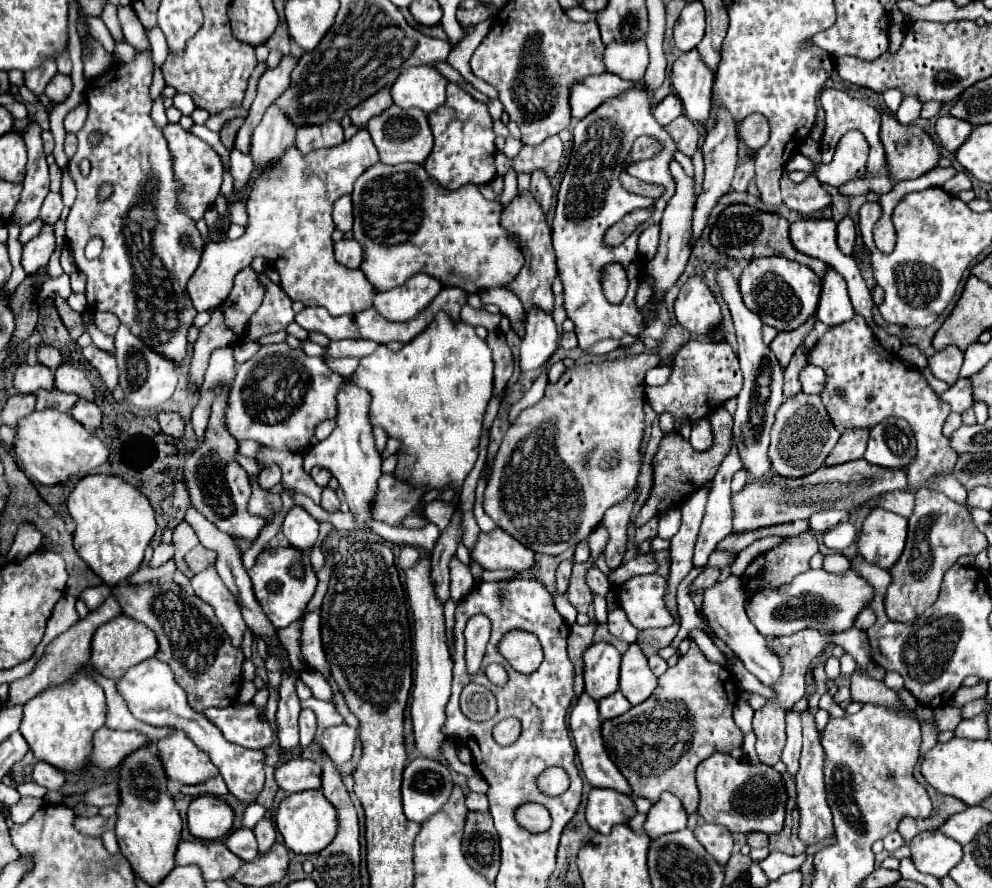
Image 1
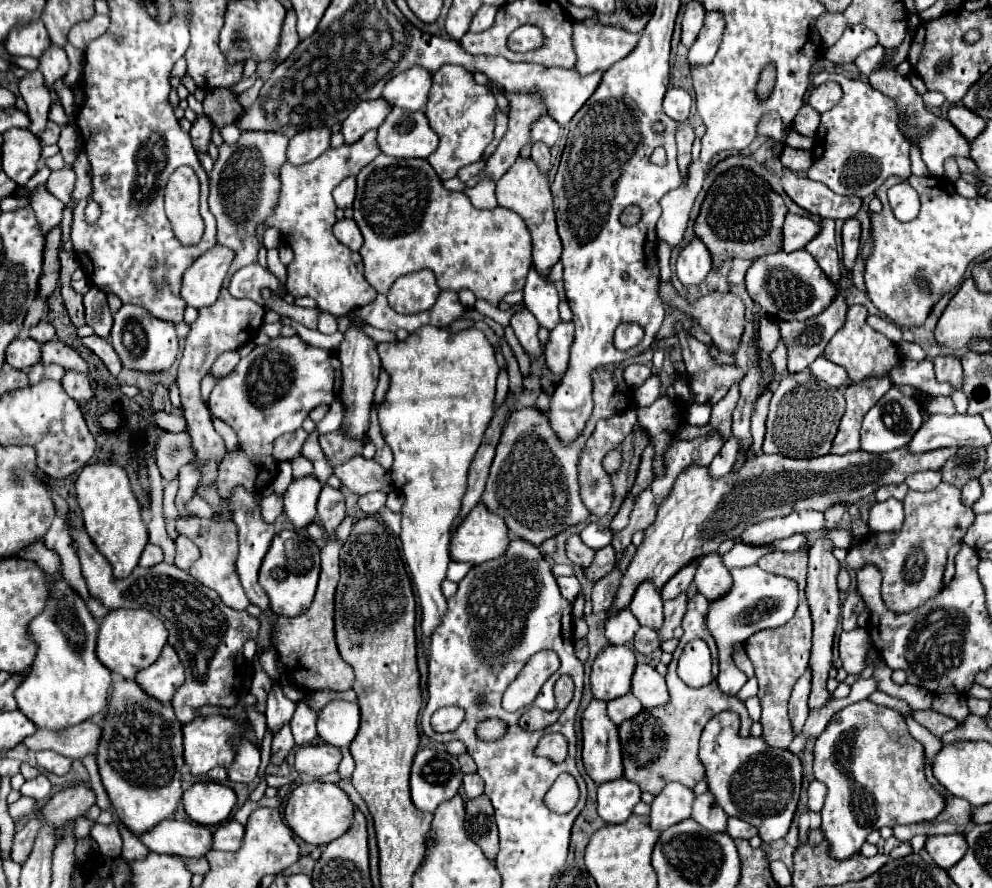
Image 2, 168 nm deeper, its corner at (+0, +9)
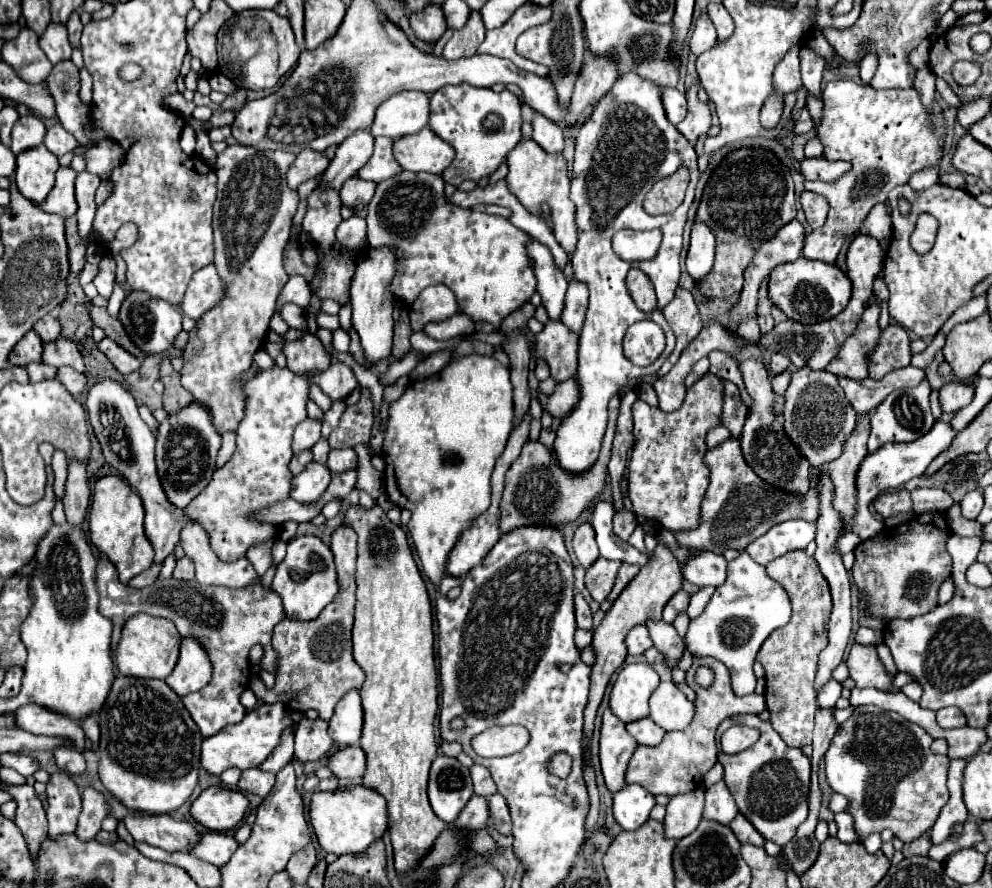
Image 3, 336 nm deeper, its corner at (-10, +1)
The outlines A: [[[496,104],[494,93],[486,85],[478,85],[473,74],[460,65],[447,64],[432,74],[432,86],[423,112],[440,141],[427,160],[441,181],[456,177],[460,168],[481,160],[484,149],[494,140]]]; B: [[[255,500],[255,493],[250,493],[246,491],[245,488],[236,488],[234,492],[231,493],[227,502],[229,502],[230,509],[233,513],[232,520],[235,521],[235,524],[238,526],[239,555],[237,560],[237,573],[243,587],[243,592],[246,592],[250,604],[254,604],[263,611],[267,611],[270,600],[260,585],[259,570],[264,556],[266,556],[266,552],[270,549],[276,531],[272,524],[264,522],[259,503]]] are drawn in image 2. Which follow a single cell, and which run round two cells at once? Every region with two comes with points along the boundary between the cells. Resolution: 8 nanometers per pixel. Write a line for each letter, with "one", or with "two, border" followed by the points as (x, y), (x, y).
A: one
B: one

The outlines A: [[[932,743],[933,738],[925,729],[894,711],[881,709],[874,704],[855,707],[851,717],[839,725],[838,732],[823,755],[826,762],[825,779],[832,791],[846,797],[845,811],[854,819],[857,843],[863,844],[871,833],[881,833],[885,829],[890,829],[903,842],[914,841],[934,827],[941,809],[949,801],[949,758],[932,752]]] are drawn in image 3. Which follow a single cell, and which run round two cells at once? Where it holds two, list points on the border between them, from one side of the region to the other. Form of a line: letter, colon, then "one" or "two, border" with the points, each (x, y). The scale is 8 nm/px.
A: one

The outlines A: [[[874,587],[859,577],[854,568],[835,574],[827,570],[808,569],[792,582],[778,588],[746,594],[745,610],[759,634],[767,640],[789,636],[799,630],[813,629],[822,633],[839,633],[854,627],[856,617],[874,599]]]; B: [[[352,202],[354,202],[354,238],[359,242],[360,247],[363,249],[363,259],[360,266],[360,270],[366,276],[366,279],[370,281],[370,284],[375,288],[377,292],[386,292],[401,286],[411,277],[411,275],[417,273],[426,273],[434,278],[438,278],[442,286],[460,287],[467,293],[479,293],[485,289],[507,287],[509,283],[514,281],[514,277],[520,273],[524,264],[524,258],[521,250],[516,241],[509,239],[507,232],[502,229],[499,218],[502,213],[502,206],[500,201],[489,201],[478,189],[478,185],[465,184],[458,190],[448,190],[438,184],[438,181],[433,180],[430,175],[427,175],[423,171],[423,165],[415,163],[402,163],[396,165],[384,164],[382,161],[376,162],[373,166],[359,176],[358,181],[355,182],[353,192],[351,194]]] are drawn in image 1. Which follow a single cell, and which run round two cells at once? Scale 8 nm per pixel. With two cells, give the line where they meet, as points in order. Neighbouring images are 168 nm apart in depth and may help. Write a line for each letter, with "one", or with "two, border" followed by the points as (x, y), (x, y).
A: one
B: one

